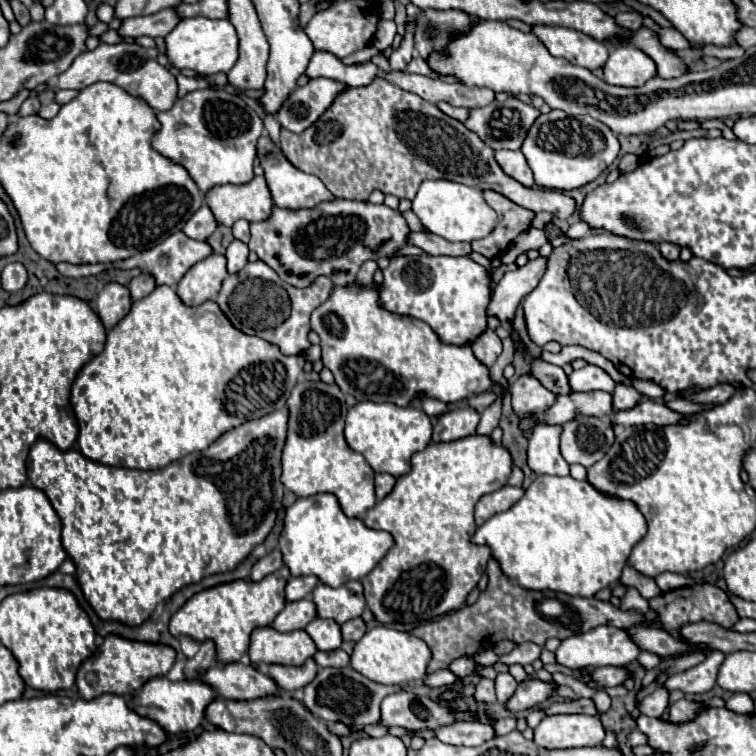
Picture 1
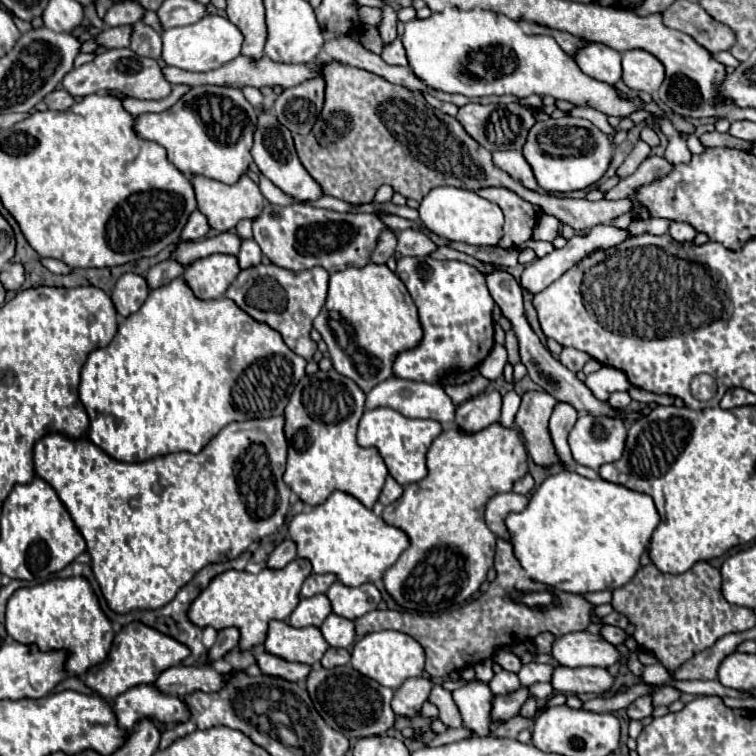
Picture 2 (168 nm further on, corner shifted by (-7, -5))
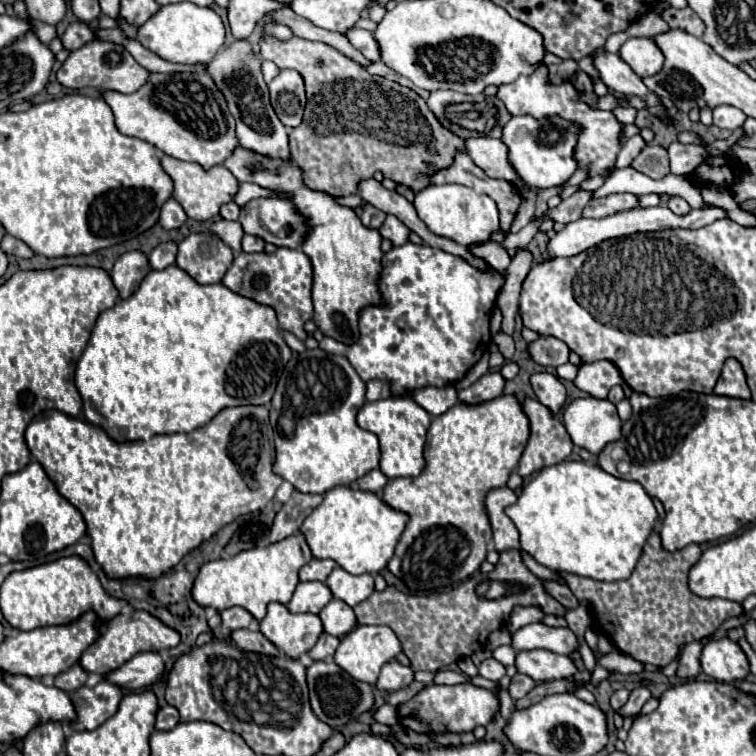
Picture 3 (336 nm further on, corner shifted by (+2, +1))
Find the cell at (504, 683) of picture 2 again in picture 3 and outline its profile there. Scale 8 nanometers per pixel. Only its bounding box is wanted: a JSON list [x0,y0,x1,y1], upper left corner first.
[479,657,505,681]

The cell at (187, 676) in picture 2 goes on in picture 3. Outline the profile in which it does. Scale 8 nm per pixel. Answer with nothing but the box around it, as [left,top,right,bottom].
[107,653,165,691]

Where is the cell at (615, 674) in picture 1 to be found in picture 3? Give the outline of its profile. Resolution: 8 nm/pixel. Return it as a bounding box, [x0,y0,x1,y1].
[517,651,577,681]

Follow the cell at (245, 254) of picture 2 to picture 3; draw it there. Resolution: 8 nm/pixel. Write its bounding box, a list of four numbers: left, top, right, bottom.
[243,235,265,253]

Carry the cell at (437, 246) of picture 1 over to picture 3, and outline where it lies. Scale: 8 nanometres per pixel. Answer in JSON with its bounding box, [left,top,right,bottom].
[379,215,409,245]

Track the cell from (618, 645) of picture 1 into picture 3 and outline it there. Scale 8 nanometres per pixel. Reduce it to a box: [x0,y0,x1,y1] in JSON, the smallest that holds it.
[511,623,579,655]

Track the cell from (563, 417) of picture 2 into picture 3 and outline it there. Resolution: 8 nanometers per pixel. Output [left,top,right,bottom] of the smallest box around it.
[531,373,565,417]

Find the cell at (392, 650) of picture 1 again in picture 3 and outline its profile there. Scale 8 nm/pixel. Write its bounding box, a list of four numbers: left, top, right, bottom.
[335,625,403,685]

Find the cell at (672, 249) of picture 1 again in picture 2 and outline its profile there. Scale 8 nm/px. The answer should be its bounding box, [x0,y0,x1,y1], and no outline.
[668,221,696,243]

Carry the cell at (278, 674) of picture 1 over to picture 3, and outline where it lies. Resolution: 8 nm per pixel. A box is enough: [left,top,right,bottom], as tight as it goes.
[231,629,281,657]

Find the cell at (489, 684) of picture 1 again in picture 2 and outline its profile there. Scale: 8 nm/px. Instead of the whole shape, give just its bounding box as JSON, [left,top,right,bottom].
[452,681,492,737]

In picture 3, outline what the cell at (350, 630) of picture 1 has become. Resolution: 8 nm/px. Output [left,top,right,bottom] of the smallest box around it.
[353,549,567,671]

